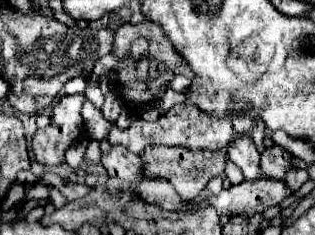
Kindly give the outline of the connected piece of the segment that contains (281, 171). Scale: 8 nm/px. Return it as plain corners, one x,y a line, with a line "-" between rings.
281,146
265,148
261,154
259,168
261,168
265,178
275,178
275,180
285,182
285,174
295,168
293,166
293,154

